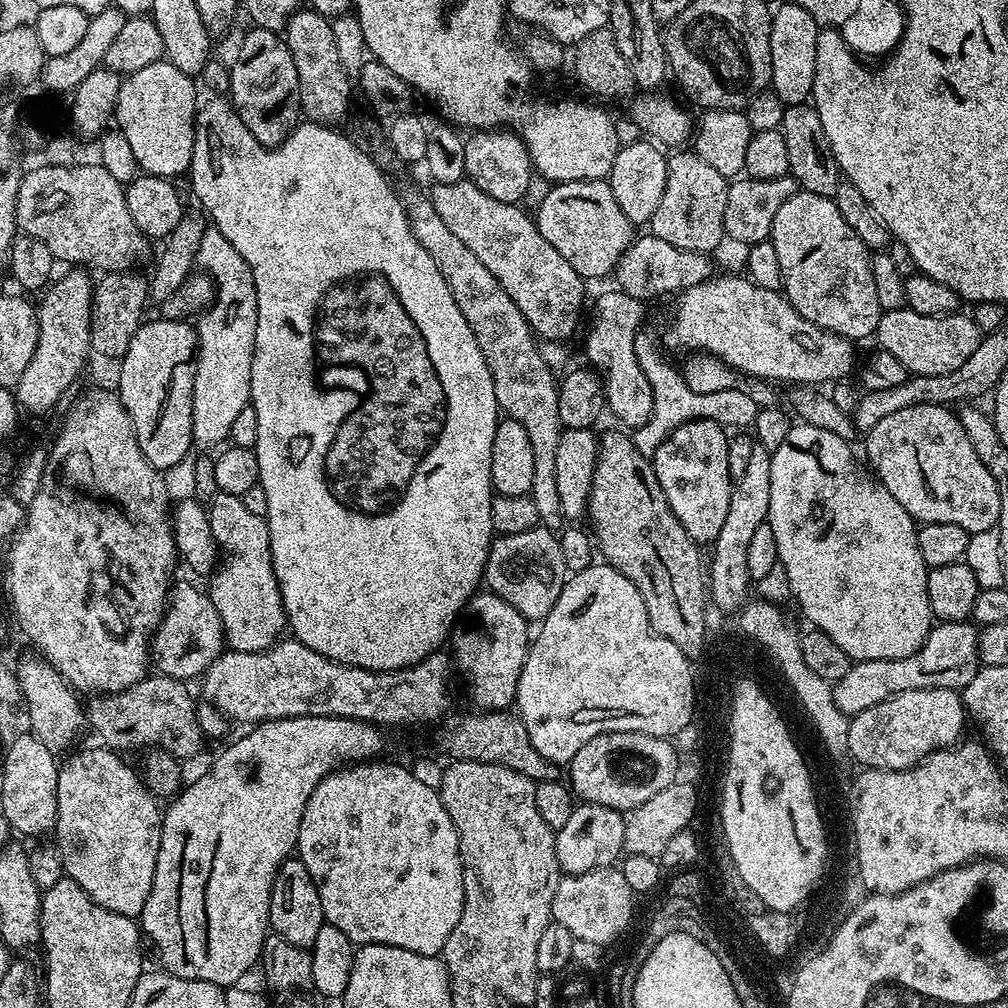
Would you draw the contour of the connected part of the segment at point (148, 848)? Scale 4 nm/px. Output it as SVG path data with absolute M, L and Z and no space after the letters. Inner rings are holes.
M107 746L99 747L73 751L67 757L69 760L58 767L58 814L54 843L61 850L67 879L78 882L88 897L106 910L136 918L143 913L154 882L162 808L156 805L157 797L149 791L141 773L137 769L135 772L120 757L123 755L119 751Z

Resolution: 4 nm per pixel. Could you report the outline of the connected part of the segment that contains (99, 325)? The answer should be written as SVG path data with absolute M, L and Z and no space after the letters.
M136 270L103 273L99 277L101 280L95 281L92 290L92 352L105 356L112 362L119 361L126 354L126 350L130 350L130 338L134 338L134 334L140 329L145 319L144 307L149 307L150 304L149 277L139 276L138 273Z

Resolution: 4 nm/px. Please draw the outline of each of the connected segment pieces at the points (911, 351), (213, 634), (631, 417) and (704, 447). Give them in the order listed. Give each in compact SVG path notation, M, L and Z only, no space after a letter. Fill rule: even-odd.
M907 306L884 312L876 327L875 343L883 351L894 354L904 369L913 376L933 376L934 374L950 374L950 370L958 370L978 350L982 333L973 322L971 315L953 314L926 318L926 314L918 314Z
M179 582L173 587L170 599L154 637L155 653L172 656L176 672L184 672L184 680L192 680L203 675L209 665L222 654L226 641L221 616L211 597L188 582Z
M618 288L602 293L596 300L590 332L586 340L586 354L590 363L600 371L605 401L611 410L631 428L639 428L652 416L653 391L649 379L638 366L634 340L636 330L644 316L645 305Z
M714 420L693 421L681 428L654 456L656 477L670 502L670 510L674 510L686 534L697 542L715 541L730 509L734 481L728 453L730 436L724 433L724 426Z

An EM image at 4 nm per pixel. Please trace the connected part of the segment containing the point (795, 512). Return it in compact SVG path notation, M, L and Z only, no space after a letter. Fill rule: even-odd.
M803 422L793 423L786 434L786 442L776 452L771 453L770 462L770 500L768 517L766 521L767 531L772 533L776 543L776 559L779 567L784 567L784 576L788 579L788 588L796 599L798 607L804 611L804 616L809 620L811 627L818 632L824 632L846 650L853 661L862 660L893 660L894 658L906 658L914 654L924 644L924 639L934 626L932 607L928 601L928 580L912 580L912 568L898 568L896 558L896 544L882 544L880 530L870 530L870 520L862 520L862 508L860 508L860 475L865 472L861 465L856 465L852 457L853 449L838 434L830 434L830 430L822 430L813 424Z

